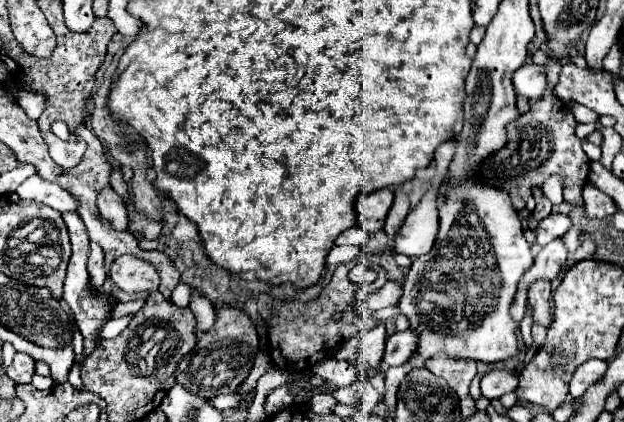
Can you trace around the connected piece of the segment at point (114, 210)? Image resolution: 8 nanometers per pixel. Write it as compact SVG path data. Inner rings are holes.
M111 186L103 188L97 194L97 208L99 208L99 214L115 226L115 230L127 230L129 226L127 206L123 198L115 190L111 190Z

